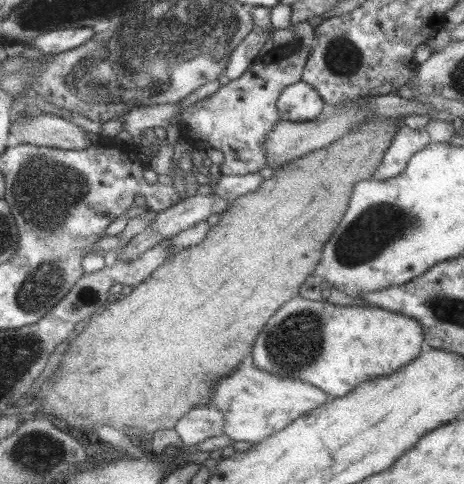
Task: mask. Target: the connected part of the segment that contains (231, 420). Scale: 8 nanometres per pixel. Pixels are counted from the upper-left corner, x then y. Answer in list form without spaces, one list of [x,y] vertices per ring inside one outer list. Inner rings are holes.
[[[243,366],[222,377],[214,386],[209,401],[225,417],[224,432],[231,440],[259,442],[271,433],[291,424],[296,418],[314,410],[330,399],[326,392],[307,382],[277,378],[253,366]]]

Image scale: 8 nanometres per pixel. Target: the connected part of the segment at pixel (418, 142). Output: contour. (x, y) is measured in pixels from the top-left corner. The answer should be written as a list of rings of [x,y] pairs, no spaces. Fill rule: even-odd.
[[[403,124],[392,135],[391,144],[384,150],[382,159],[373,171],[372,178],[375,180],[393,178],[399,174],[411,155],[429,143],[429,136],[423,127],[413,129]]]

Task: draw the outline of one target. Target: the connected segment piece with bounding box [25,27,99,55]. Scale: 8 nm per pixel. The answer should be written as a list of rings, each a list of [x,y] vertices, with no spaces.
[[[68,28],[52,30],[36,36],[26,46],[32,46],[45,54],[60,54],[85,44],[99,28]]]

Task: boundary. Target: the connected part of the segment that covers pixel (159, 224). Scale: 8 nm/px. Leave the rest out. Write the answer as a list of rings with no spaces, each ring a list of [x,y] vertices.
[[[186,194],[182,201],[179,199],[165,210],[157,211],[146,230],[155,230],[161,236],[170,238],[201,220],[213,220],[227,206],[229,202],[216,195]]]

